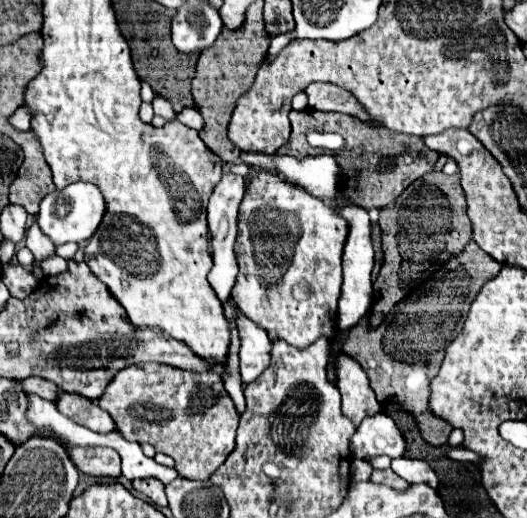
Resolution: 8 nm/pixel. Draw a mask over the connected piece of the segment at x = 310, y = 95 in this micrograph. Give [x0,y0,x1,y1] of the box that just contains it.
[305,83,381,125]

